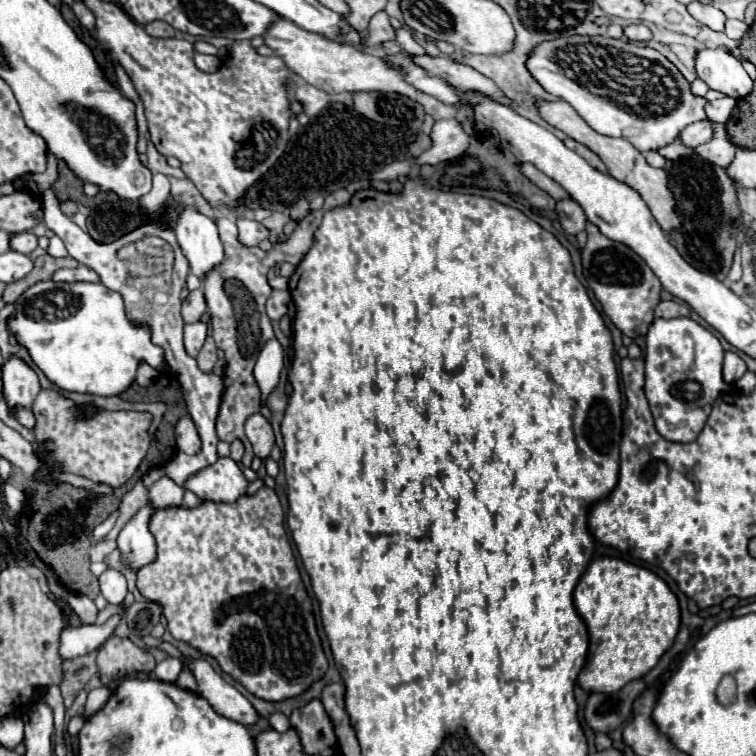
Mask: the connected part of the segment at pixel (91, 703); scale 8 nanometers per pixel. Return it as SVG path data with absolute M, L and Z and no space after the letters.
M95 688L93 692L89 692L89 698L87 698L87 716L93 716L95 712L99 712L107 704L109 696L111 696L109 688Z

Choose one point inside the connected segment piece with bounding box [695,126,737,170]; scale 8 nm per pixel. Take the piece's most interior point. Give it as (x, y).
(721, 150)

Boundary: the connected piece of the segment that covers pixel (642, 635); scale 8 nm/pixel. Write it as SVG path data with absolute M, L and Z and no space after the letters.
M595 558L581 576L573 598L579 616L587 624L593 648L577 680L587 692L611 694L627 682L643 678L673 646L679 632L679 602L665 580L621 558Z

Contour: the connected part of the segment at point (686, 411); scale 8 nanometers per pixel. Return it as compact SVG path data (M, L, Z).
M655 318L645 336L645 396L655 418L657 432L671 442L693 442L701 432L713 402L727 388L721 366L725 351L721 342L695 320Z

